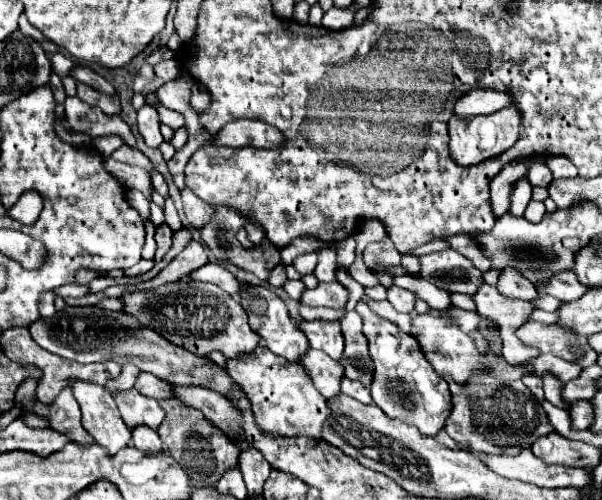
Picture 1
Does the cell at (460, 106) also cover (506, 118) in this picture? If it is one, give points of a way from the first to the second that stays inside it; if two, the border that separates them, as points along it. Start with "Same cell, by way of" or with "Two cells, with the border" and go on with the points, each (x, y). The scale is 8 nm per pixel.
Two cells, with the border (454, 114), (460, 118), (471, 118), (478, 117), (481, 115), (489, 116), (512, 104)

